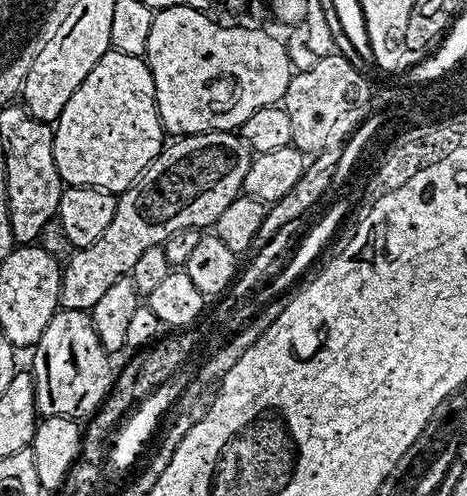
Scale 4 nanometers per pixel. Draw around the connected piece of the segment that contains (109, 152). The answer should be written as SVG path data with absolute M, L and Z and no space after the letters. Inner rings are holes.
M114 51L101 55L97 67L85 75L85 83L65 103L65 111L54 122L53 132L53 159L64 186L93 187L116 195L125 192L165 147L165 130L155 102L155 80L146 60Z

